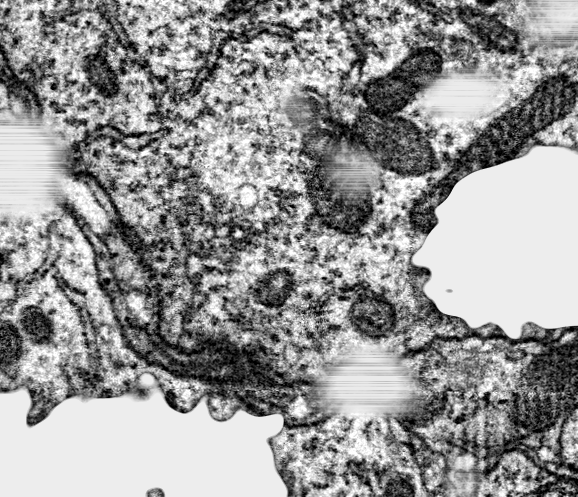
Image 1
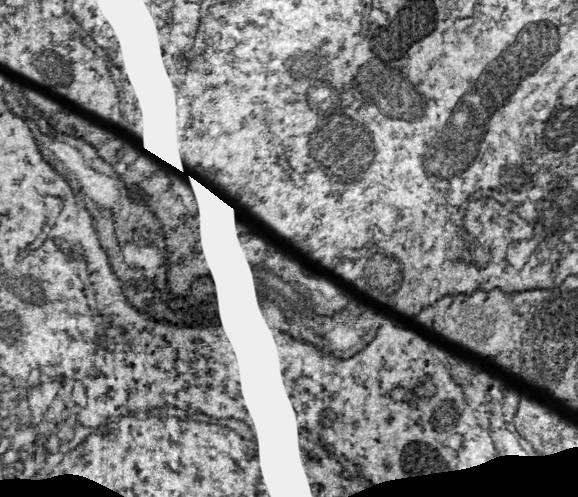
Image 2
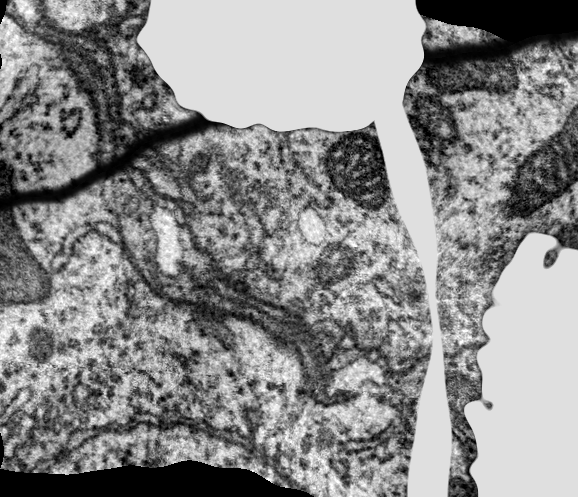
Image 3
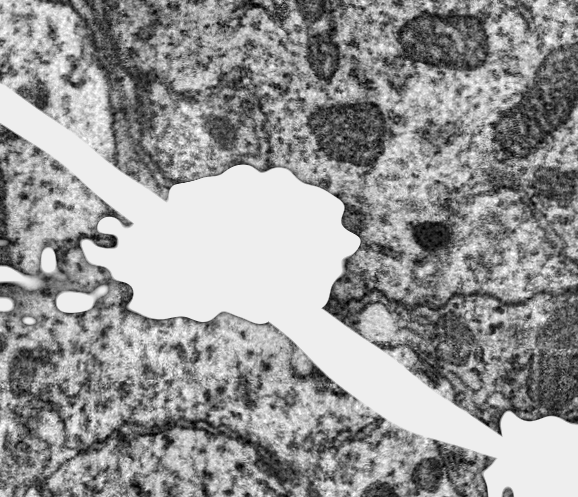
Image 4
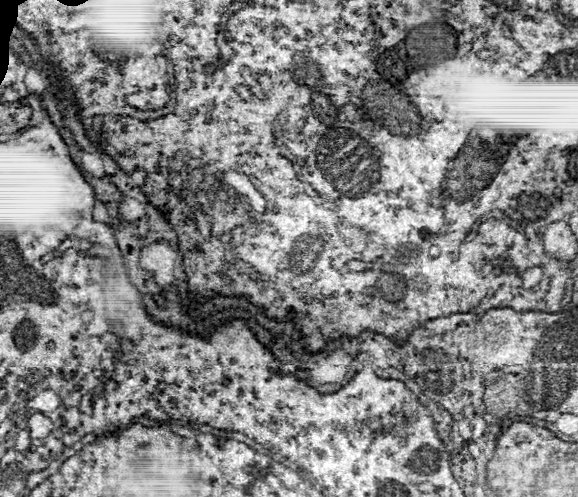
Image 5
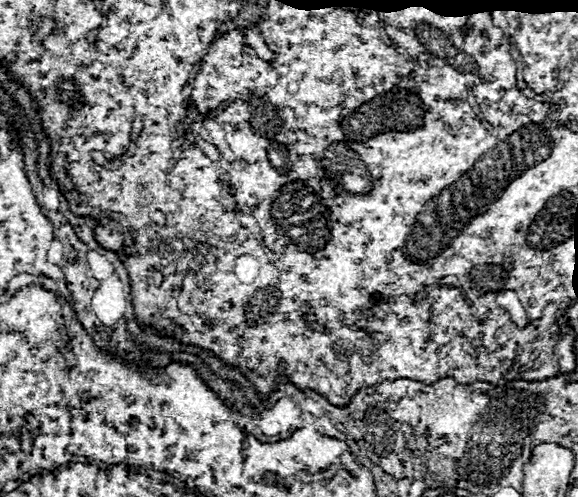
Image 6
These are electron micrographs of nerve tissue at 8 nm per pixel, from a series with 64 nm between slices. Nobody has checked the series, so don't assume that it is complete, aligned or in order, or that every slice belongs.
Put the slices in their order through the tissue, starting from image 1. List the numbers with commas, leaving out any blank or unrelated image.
1, 2, 5, 6, 3, 4

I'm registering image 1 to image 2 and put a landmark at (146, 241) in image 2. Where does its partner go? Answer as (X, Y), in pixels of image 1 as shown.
(146, 286)

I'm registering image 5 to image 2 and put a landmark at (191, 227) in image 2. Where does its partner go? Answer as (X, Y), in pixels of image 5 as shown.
(206, 258)

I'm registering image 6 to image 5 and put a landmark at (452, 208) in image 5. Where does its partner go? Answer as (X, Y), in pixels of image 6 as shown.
(405, 274)

